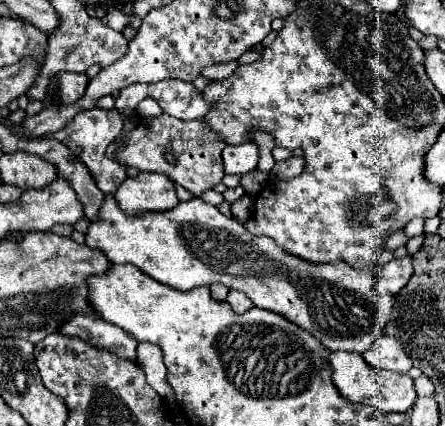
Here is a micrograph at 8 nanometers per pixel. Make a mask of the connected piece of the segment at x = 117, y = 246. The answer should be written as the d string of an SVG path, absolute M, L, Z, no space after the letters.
M106 196L104 206L100 208L100 220L92 222L86 232L86 246L90 246L92 250L102 250L114 264L134 264L150 278L176 290L186 292L198 286L224 284L228 290L244 292L254 302L254 306L284 316L298 328L304 328L306 332L316 336L332 352L366 352L384 334L384 326L390 322L392 308L396 304L392 296L382 298L374 288L376 272L380 272L382 268L380 264L356 270L344 264L344 260L336 260L336 264L308 264L308 260L296 260L296 256L284 252L284 248L280 248L276 240L268 236L252 236L242 222L224 216L216 206L206 204L200 198L180 202L168 212L126 216L118 208L114 196Z

